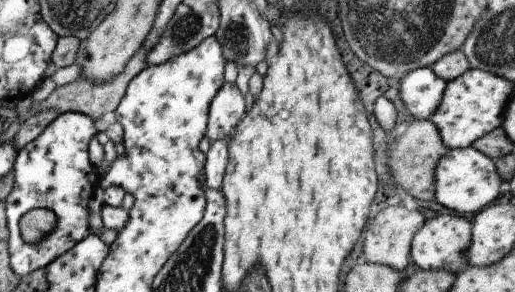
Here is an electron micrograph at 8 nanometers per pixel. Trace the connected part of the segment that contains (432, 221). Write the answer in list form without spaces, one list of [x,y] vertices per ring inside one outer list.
[[[448,213],[432,214],[426,218],[424,224],[414,232],[410,243],[410,257],[415,267],[423,270],[444,268],[456,273],[468,266],[465,258],[465,249],[469,247],[471,238],[471,223],[463,216],[448,215]]]

